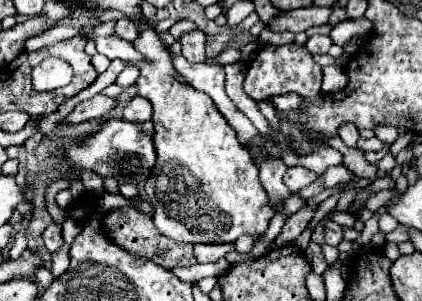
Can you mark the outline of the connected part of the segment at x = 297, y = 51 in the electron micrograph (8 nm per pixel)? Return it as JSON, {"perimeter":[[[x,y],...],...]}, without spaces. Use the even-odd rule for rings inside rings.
{"perimeter":[[[284,44],[284,46],[264,46],[260,54],[248,64],[244,92],[252,98],[270,98],[276,94],[296,92],[300,96],[312,96],[320,92],[322,68],[312,60],[312,54],[304,44]]]}

